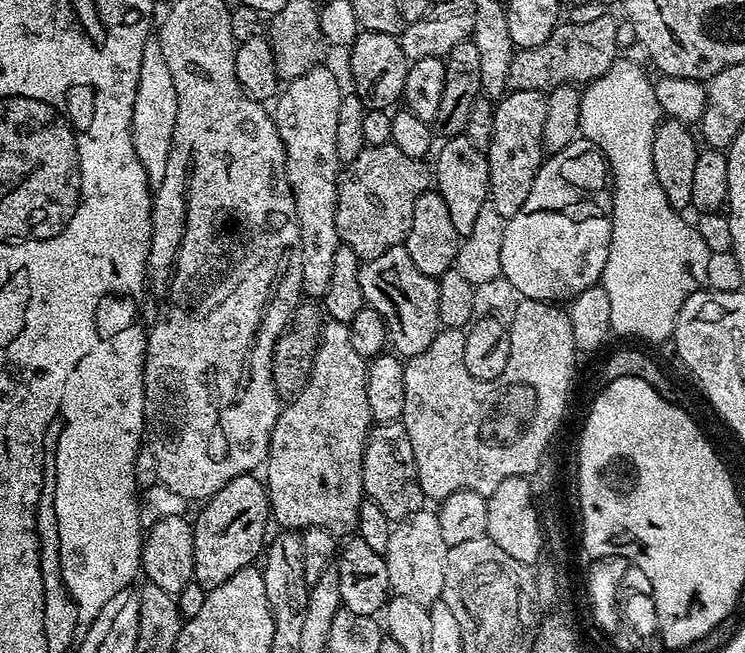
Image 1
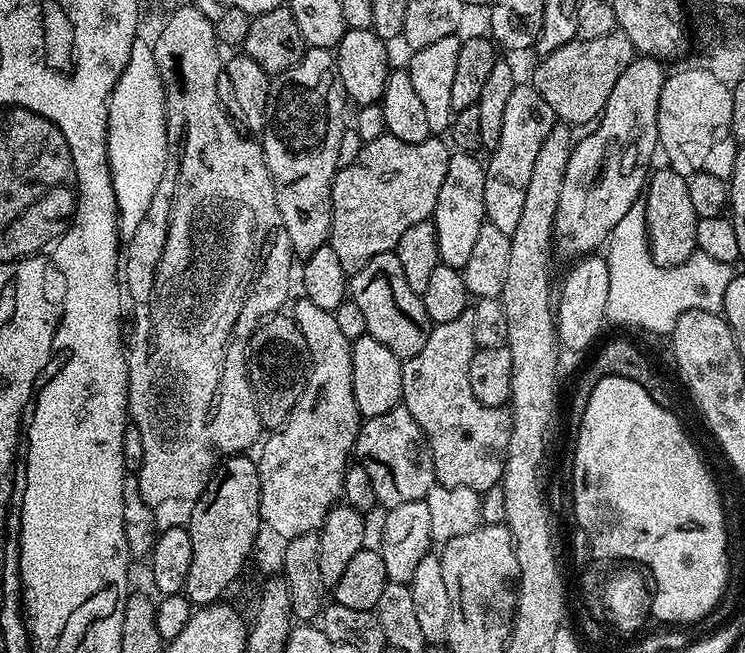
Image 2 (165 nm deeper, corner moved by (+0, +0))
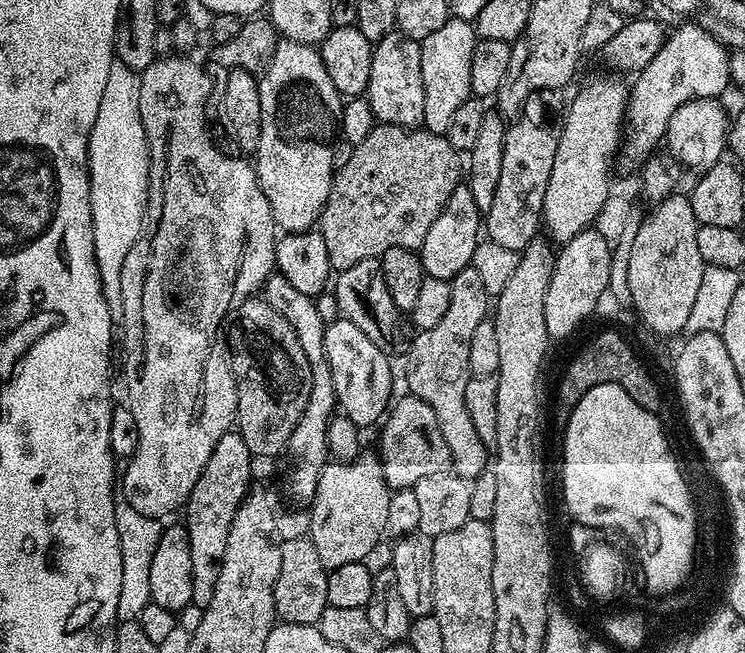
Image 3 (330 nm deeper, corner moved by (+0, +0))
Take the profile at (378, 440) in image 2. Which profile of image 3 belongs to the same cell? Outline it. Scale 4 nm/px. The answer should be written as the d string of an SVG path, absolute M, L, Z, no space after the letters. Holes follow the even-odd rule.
M404 394L398 400L391 405L379 429L384 441L378 447L378 452L384 465L384 477L392 490L411 489L420 479L427 478L430 474L442 474L452 466L450 446L446 446L446 438L442 438L442 430L438 430L438 418L434 410L430 410L430 406L422 402L422 398L411 394Z

